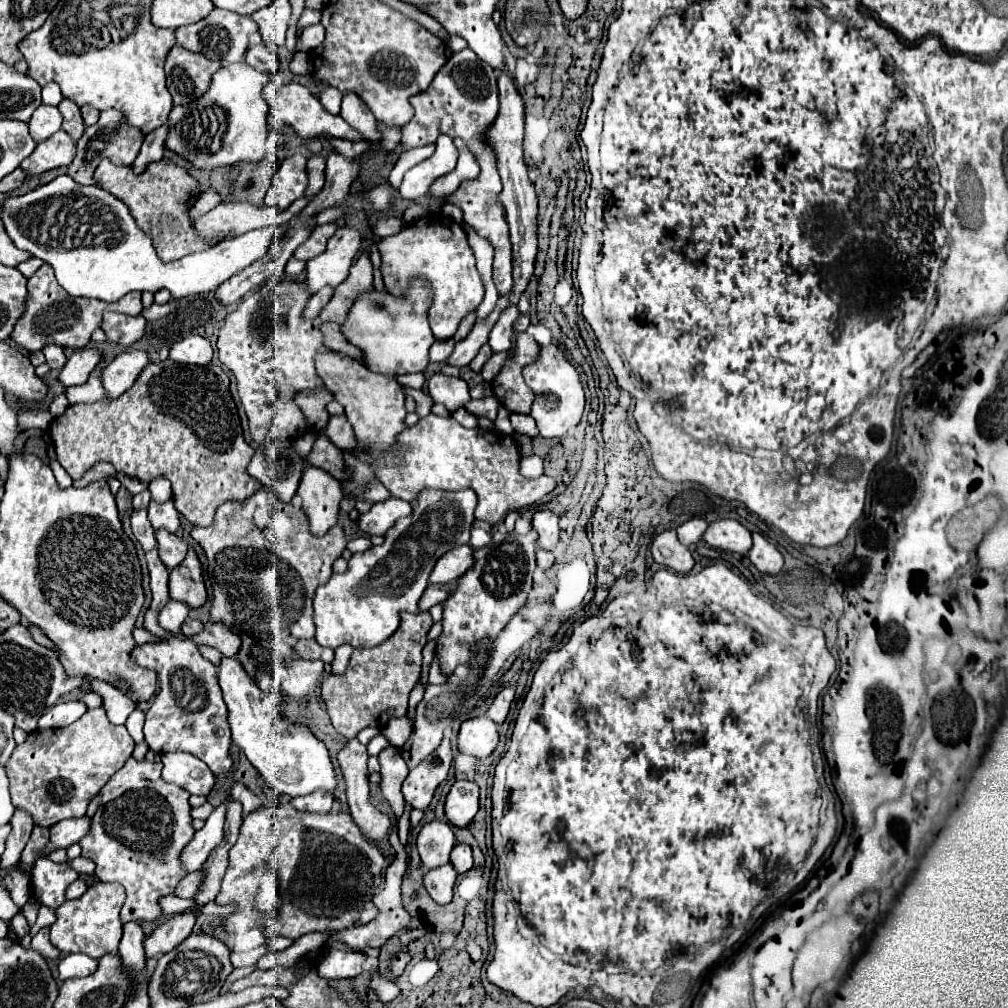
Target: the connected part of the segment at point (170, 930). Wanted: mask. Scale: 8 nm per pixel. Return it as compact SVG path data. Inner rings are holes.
M183 913L169 917L163 925L159 925L149 939L144 941L144 950L147 957L147 970L152 974L155 964L161 955L173 951L183 939L191 935L191 929L195 925L195 913Z

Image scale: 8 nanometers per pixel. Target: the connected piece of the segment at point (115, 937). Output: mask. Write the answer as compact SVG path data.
M95 883L91 885L83 897L65 901L57 909L57 921L51 925L51 943L65 955L69 953L85 953L89 957L103 957L117 953L123 923L119 911L125 901L125 891L117 883Z

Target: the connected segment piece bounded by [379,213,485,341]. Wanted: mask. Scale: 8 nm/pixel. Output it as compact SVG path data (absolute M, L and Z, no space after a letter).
M429 213L407 225L405 231L395 237L385 237L379 243L381 253L381 273L385 287L391 295L401 297L409 289L409 283L423 277L431 291L433 301L429 307L429 325L435 339L451 339L465 315L479 307L485 287L481 275L475 267L473 251L467 243L463 227L443 213Z

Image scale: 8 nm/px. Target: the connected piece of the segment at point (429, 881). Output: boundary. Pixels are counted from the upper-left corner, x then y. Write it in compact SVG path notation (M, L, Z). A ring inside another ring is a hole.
M447 863L443 867L427 871L423 883L425 883L425 889L429 891L429 895L433 897L433 901L437 901L439 905L447 905L447 903L451 903L451 897L453 897L455 879L457 879L457 871L453 869L451 863Z

